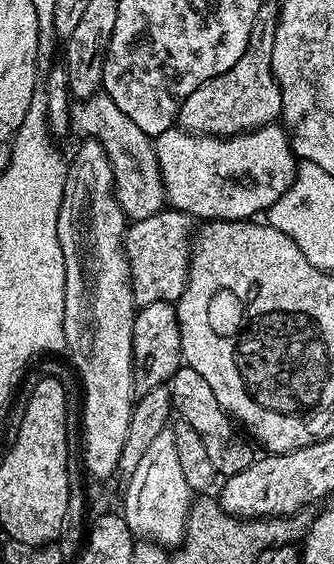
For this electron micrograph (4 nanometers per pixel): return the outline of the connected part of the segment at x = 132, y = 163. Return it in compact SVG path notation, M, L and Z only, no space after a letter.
M99 90L87 100L79 100L73 105L70 114L73 131L79 132L79 137L99 140L108 154L108 162L114 175L114 197L127 221L133 222L140 218L152 218L152 214L163 211L168 201L164 182L160 174L160 166L156 162L154 141L112 98Z

